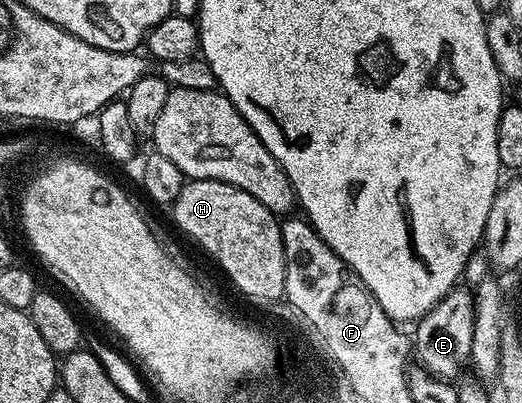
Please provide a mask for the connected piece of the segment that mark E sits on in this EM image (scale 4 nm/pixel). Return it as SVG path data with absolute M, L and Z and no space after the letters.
M456 286L441 298L414 325L413 356L418 367L424 368L431 376L448 382L470 361L470 346L473 344L475 298L472 289L467 286Z

